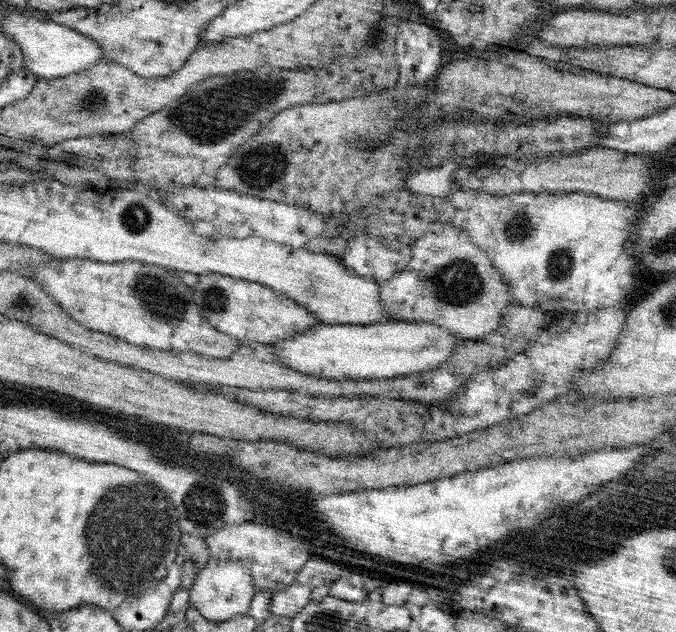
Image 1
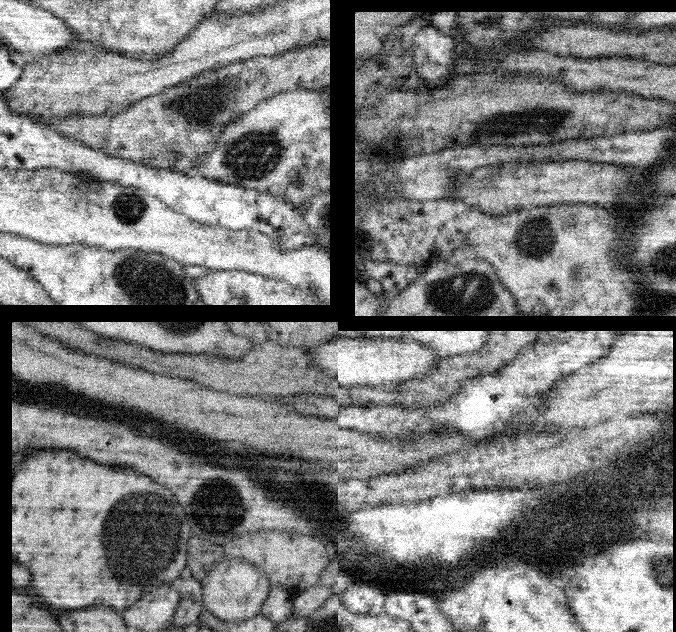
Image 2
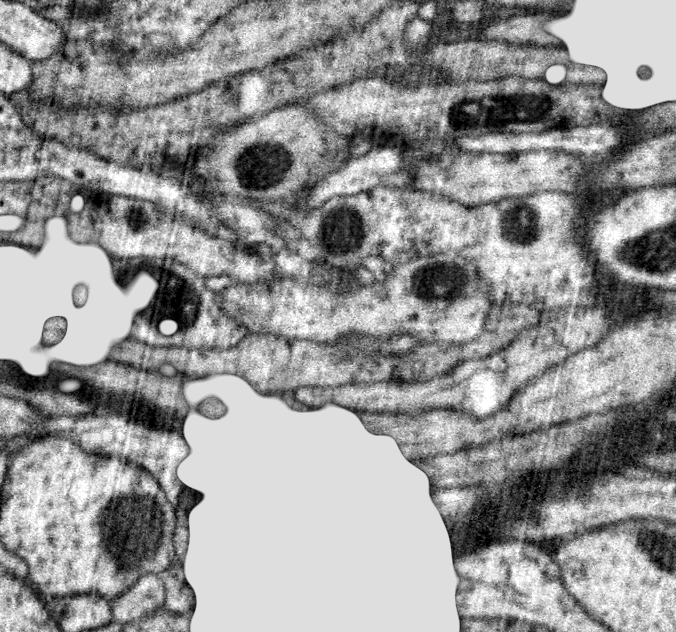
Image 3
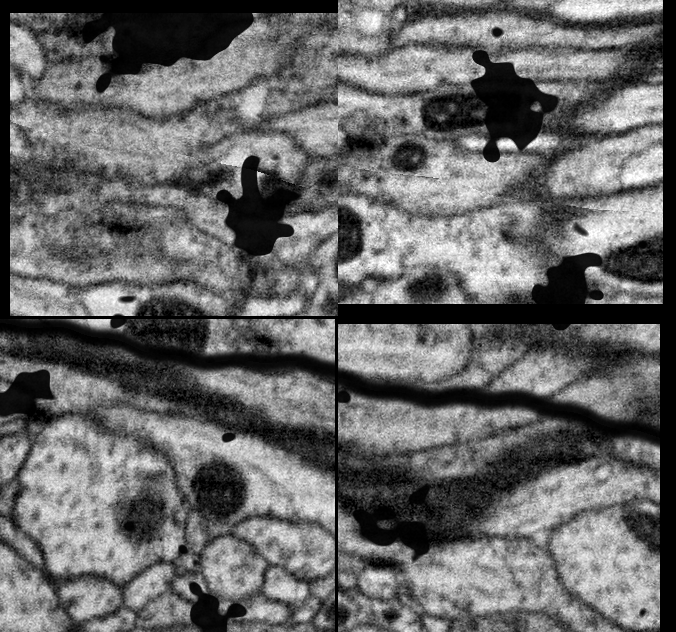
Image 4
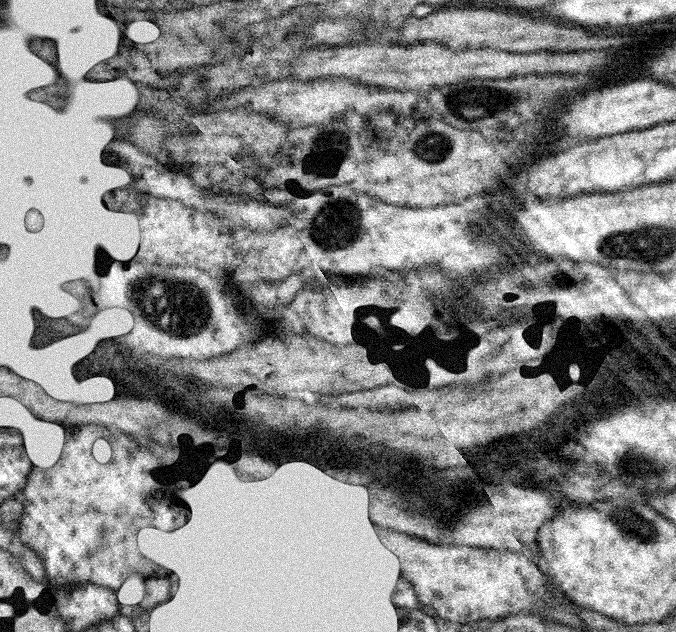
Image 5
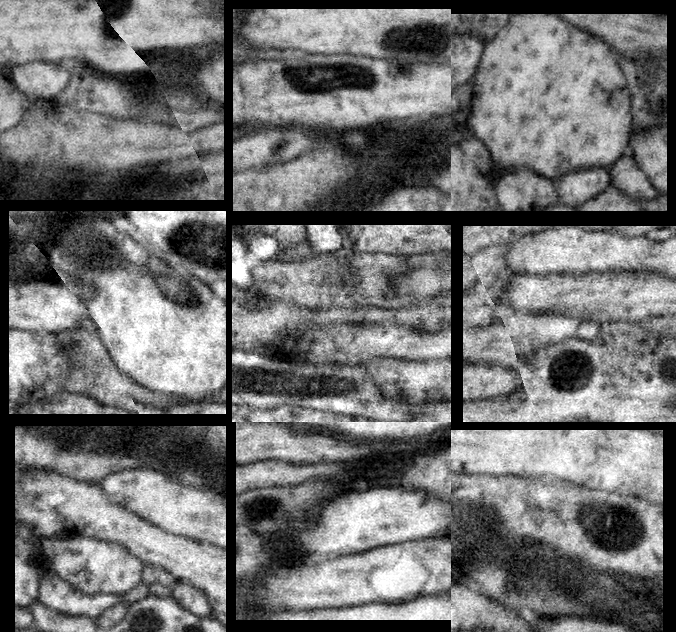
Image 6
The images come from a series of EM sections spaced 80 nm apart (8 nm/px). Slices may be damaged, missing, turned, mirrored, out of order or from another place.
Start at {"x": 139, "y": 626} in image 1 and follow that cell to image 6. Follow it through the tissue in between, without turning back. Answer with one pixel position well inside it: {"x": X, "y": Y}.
{"x": 581, "y": 186}

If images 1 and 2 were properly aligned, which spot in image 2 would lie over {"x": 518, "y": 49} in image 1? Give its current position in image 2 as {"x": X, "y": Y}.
{"x": 534, "y": 61}

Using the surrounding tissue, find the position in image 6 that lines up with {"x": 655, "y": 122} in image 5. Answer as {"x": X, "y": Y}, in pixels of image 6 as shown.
{"x": 441, "y": 529}

